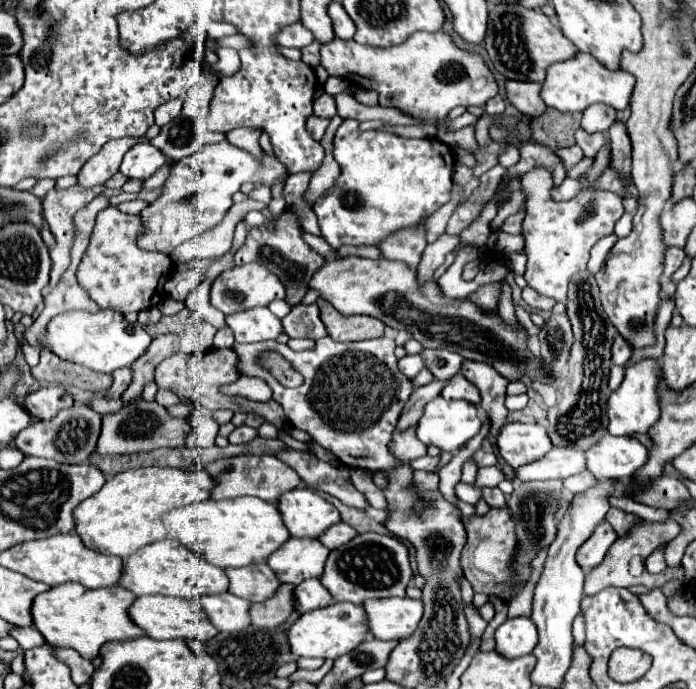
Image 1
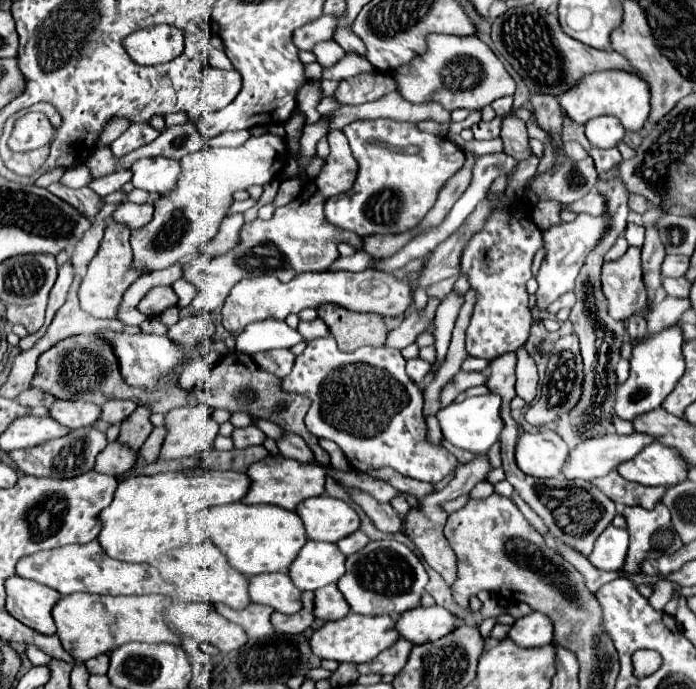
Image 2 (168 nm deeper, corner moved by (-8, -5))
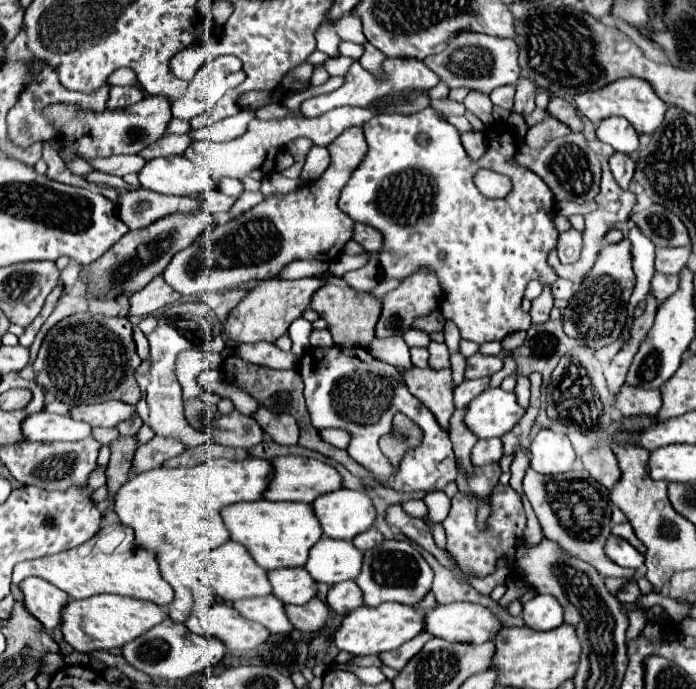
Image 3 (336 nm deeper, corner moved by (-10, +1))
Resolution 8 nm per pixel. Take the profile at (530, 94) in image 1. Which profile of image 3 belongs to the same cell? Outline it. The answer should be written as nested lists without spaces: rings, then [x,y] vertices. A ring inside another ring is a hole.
[[[551,97],[551,101],[549,101],[545,111],[547,111],[549,117],[555,117],[555,119],[563,121],[571,131],[581,131],[583,129],[583,123],[577,117],[575,107],[569,101],[565,101],[563,97]]]

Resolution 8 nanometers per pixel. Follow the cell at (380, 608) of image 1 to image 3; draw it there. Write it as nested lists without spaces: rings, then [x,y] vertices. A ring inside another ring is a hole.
[[[447,603],[437,605],[425,613],[423,627],[433,637],[461,643],[483,643],[501,629],[499,621],[489,609],[473,603]]]

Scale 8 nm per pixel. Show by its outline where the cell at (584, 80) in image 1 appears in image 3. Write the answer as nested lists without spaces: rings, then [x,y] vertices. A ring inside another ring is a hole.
[[[629,77],[629,79],[619,79],[613,83],[607,83],[605,87],[597,89],[597,91],[587,91],[587,93],[579,93],[573,97],[577,109],[591,121],[591,123],[599,123],[601,119],[609,117],[609,115],[621,115],[625,117],[637,133],[653,133],[661,121],[663,121],[663,113],[667,109],[667,105],[663,105],[663,101],[659,101],[659,97],[655,95],[655,91],[651,89],[651,83],[637,79],[637,77]]]

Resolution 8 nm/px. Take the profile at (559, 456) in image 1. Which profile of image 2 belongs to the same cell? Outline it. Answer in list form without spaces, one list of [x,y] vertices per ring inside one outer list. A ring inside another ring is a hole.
[[[607,433],[607,435],[601,435],[601,437],[591,437],[591,439],[585,439],[581,441],[569,455],[565,467],[563,467],[563,475],[567,479],[585,479],[585,481],[591,481],[595,477],[601,477],[601,475],[607,475],[611,469],[615,469],[617,465],[633,459],[639,451],[643,451],[649,443],[653,443],[655,437],[649,435],[649,433],[631,433],[631,435],[617,435],[617,433]]]

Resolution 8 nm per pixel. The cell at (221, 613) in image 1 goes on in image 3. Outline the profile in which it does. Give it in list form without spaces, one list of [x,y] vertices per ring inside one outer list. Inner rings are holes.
[[[273,595],[235,601],[233,609],[255,623],[261,623],[271,633],[287,633],[293,629],[293,625],[289,623],[289,619],[283,611],[283,603],[279,599],[275,599]]]

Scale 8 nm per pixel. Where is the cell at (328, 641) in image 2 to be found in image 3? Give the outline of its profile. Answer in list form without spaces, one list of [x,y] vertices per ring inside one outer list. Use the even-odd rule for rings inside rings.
[[[383,603],[375,607],[359,607],[353,613],[345,615],[341,625],[333,635],[333,643],[339,651],[347,651],[351,655],[379,655],[383,651],[397,649],[405,641],[413,639],[417,633],[423,631],[423,613],[415,607],[401,605],[401,603]]]

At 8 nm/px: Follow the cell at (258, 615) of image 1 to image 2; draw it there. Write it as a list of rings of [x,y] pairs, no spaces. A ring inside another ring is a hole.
[[[303,593],[303,609],[297,615],[285,615],[285,613],[273,613],[273,627],[277,633],[303,633],[307,627],[311,627],[315,615],[313,615],[313,593]]]

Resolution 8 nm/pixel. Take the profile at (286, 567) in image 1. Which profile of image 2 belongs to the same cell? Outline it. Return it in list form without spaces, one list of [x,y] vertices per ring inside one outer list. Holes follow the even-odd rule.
[[[307,541],[293,561],[289,577],[301,591],[317,591],[345,575],[345,559],[335,543]]]

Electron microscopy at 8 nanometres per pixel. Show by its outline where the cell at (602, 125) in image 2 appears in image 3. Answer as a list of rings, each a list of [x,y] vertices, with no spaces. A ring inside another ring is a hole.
[[[607,117],[597,125],[597,139],[611,145],[615,151],[633,153],[639,147],[639,139],[631,123],[623,117]]]

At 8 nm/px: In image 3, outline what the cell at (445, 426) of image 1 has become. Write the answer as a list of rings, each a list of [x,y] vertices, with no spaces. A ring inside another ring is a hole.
[[[489,387],[465,407],[463,423],[477,439],[491,439],[511,431],[523,415],[525,409],[517,405],[515,393]]]

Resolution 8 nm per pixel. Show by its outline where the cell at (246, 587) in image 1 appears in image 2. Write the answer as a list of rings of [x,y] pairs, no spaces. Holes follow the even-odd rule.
[[[261,573],[249,579],[251,601],[275,607],[281,613],[297,613],[301,609],[301,591],[287,573]]]

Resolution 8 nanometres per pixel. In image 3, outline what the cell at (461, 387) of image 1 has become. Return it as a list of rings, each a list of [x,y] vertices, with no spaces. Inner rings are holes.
[[[481,377],[481,379],[471,379],[471,381],[463,381],[455,391],[453,391],[453,403],[457,409],[463,409],[473,397],[477,397],[479,393],[483,393],[489,387],[489,379],[491,377]]]

